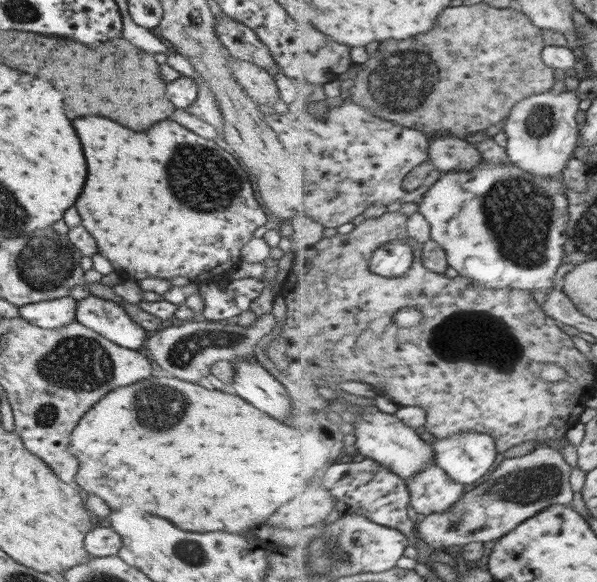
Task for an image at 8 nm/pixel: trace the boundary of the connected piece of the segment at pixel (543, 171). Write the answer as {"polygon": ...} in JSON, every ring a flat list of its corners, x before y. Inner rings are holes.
{"polygon":[[565,90,563,94,555,94,553,91,545,92,545,94,535,94,528,97,523,102,515,105,513,114,509,116,509,120,504,126,508,135,507,150,509,151,510,160,515,166,533,172,537,176,545,176,545,178,563,178,563,172,569,164,569,160,575,157,578,142,580,140,581,125,577,122,581,110,581,98,577,95,576,90]]}

